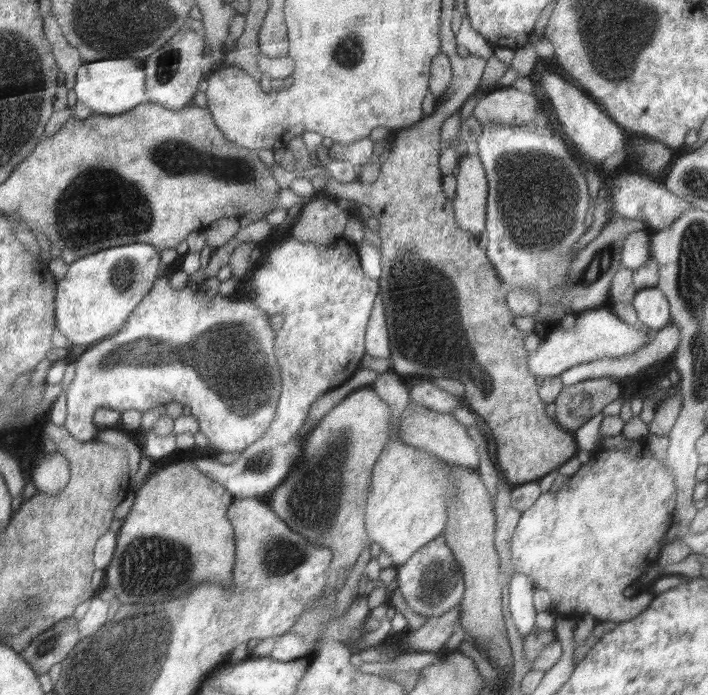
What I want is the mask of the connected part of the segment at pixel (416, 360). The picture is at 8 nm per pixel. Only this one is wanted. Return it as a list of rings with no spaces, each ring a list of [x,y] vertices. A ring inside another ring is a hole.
[[[458,54],[449,58],[452,80],[448,89],[454,87],[454,92],[417,125],[391,133],[392,150],[389,157],[383,161],[374,185],[362,184],[359,180],[348,184],[338,182],[326,165],[313,166],[306,171],[305,176],[313,179],[318,174],[326,174],[327,190],[331,195],[338,200],[350,199],[360,205],[371,206],[374,209],[374,217],[379,220],[379,234],[382,240],[379,247],[380,294],[385,302],[389,341],[392,343],[392,371],[399,375],[424,374],[432,379],[450,377],[461,380],[465,385],[466,405],[482,419],[482,428],[490,430],[496,442],[494,463],[501,476],[514,485],[538,482],[575,457],[580,449],[574,434],[561,428],[554,418],[547,415],[547,405],[540,399],[536,376],[528,370],[529,352],[524,344],[528,334],[514,325],[514,313],[510,312],[506,303],[509,288],[498,277],[494,265],[490,263],[483,239],[472,236],[472,233],[458,227],[454,217],[454,205],[443,192],[443,175],[438,167],[442,123],[479,92],[480,80],[487,65],[486,58],[471,54],[466,58]]]

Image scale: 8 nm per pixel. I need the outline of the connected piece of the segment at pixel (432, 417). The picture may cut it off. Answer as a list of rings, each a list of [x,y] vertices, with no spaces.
[[[408,404],[399,425],[398,439],[402,439],[402,442],[410,446],[416,446],[418,449],[436,454],[442,462],[460,465],[472,470],[479,469],[480,456],[477,444],[468,435],[467,427],[456,420],[452,414],[441,414],[422,408],[422,406],[416,409]]]

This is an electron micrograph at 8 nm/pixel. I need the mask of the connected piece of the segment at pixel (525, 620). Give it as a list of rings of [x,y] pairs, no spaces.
[[[514,572],[510,578],[509,602],[510,616],[522,636],[526,636],[536,622],[538,611],[534,608],[533,596],[536,586],[530,577],[522,572]]]

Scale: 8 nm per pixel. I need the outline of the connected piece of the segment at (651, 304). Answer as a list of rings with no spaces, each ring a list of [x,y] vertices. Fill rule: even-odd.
[[[657,286],[640,289],[632,302],[638,318],[652,332],[659,331],[670,323],[670,303]]]

